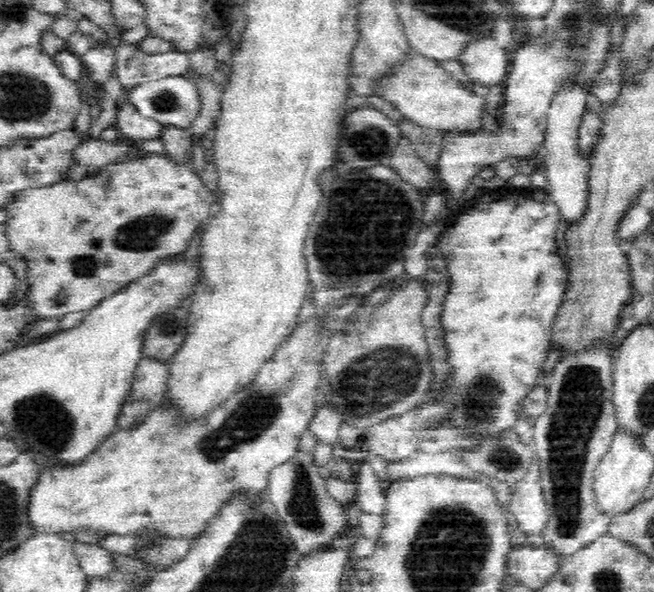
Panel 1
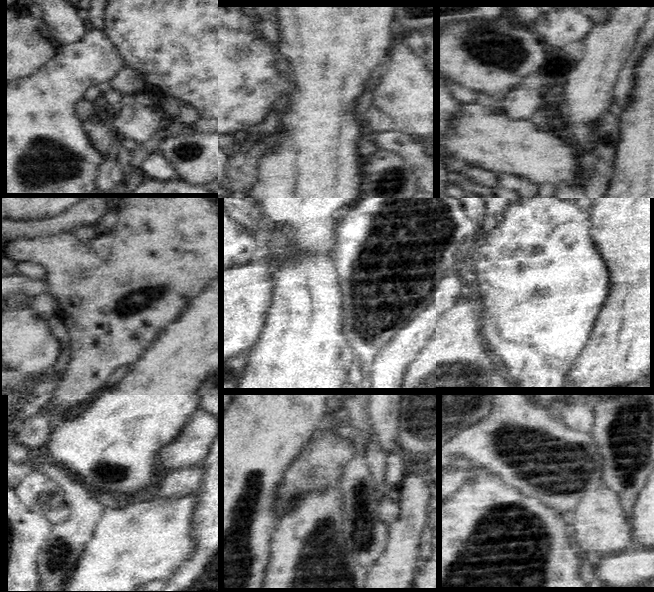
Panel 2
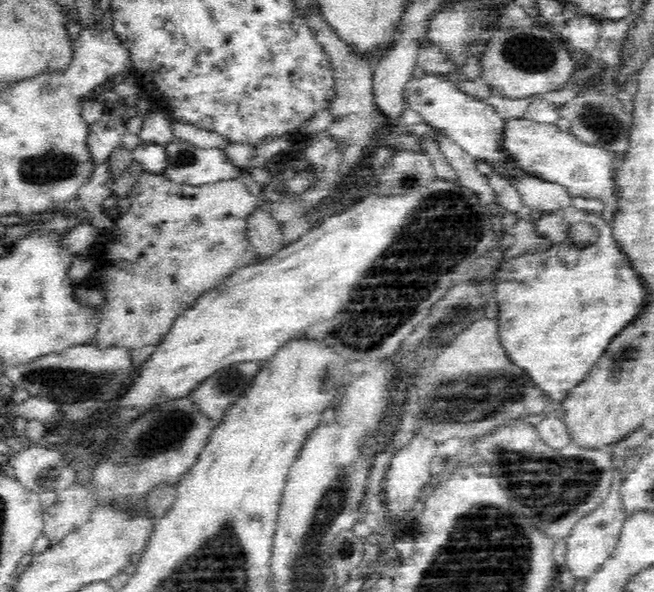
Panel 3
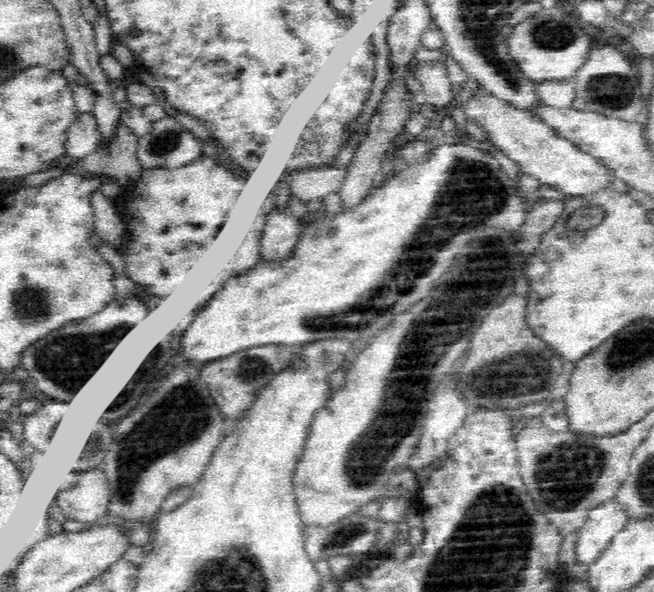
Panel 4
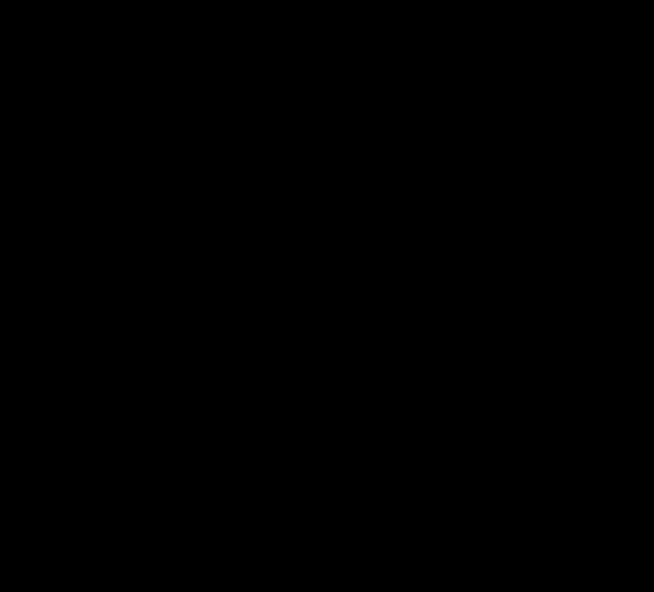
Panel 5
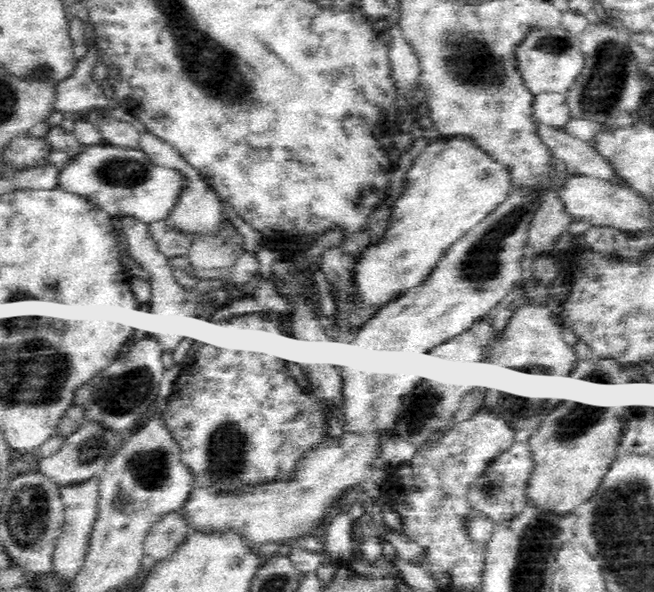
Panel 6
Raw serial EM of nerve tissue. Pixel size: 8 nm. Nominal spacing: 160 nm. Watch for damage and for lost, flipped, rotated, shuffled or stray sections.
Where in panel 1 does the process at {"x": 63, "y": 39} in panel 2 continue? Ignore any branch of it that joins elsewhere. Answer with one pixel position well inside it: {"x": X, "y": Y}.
{"x": 85, "y": 3}

